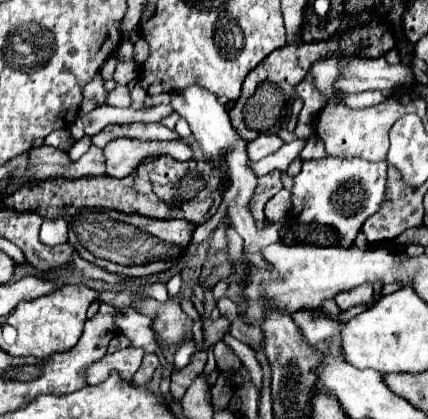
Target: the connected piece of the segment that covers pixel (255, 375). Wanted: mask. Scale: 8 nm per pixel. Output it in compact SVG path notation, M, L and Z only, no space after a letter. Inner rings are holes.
M228 335L228 339L224 339L224 343L228 343L232 349L234 349L234 353L238 355L238 359L242 361L242 365L250 371L250 379L252 379L252 383L258 387L258 391L262 389L262 365L258 363L258 359L256 359L256 353L248 347L248 345L244 345L244 343L240 343L238 339L234 339L232 335Z

